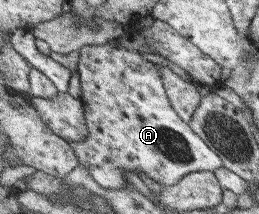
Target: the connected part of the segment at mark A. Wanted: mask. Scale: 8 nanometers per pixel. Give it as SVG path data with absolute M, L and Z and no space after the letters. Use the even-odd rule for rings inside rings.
M126 34L119 37L117 43L87 45L79 50L78 73L81 81L81 100L84 102L85 117L88 125L88 136L80 141L70 142L75 149L79 162L85 166L94 180L104 188L127 188L128 180L122 171L145 172L152 180L166 186L178 184L186 174L209 170L214 172L223 167L223 159L204 140L188 121L185 121L172 104L160 67L146 60L146 54L153 50L142 35Z

